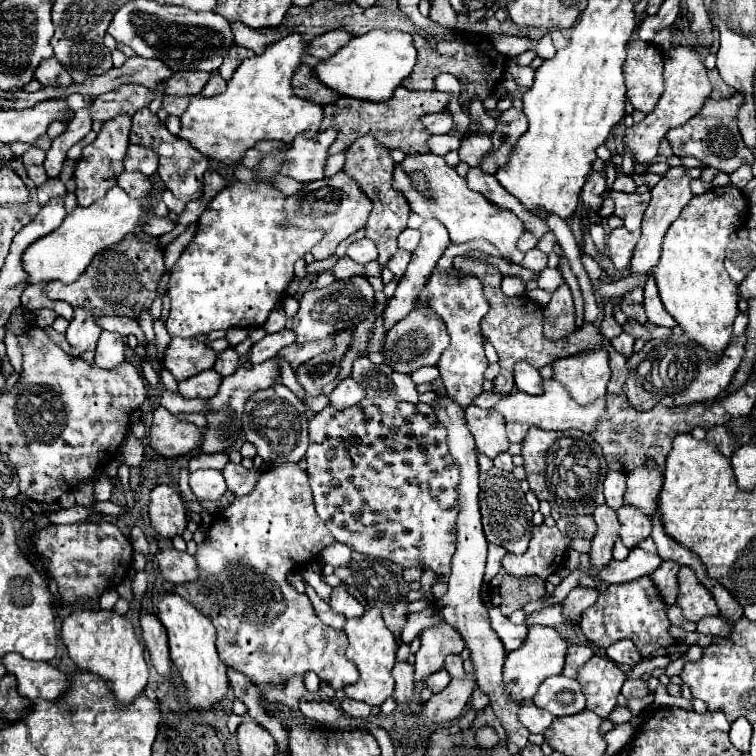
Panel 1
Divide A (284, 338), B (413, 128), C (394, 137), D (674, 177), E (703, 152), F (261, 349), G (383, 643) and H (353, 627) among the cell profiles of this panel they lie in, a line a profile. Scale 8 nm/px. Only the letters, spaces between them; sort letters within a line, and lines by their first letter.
A F
B C
D
E
G H

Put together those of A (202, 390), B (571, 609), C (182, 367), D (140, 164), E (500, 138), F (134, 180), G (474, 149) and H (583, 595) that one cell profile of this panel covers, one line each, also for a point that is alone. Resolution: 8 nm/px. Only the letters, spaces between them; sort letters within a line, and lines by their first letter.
A
B H
C
D
E
F
G

